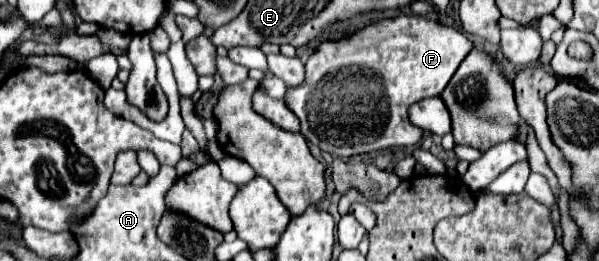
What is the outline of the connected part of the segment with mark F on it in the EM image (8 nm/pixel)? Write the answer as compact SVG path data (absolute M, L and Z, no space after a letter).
M396 16L370 24L340 42L322 42L306 62L306 78L300 86L288 88L284 104L292 110L302 130L300 134L316 144L320 150L330 152L334 158L350 158L372 150L392 146L414 146L422 140L422 130L410 124L408 108L424 98L440 96L460 62L468 56L474 44L456 28L440 24L426 16Z

